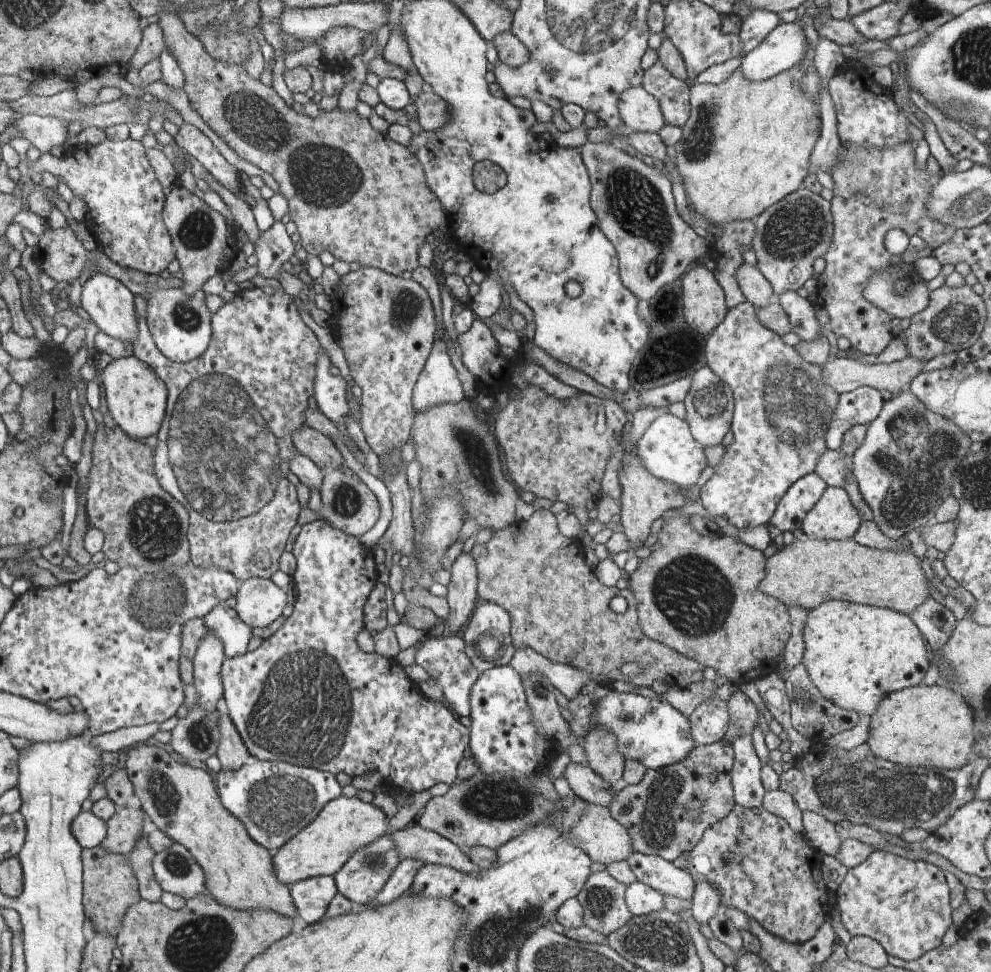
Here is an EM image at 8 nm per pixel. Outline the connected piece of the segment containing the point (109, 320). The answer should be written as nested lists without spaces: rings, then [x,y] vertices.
[[[104,273],[92,275],[82,286],[80,306],[88,312],[100,331],[132,346],[138,338],[138,318],[134,310],[134,294],[123,282]]]

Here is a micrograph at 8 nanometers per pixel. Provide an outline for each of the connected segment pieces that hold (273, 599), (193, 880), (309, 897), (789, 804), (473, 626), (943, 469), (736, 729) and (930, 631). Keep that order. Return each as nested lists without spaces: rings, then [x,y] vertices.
[[[252,577],[240,582],[236,593],[235,609],[242,622],[248,626],[262,628],[272,625],[286,608],[286,592],[271,579]]]
[[[180,843],[157,852],[152,862],[153,873],[164,892],[174,893],[186,900],[208,894],[205,871]]]
[[[318,875],[294,883],[290,887],[298,916],[308,925],[321,921],[337,893],[332,875]]]
[[[780,788],[767,791],[763,798],[762,807],[769,810],[772,814],[786,819],[794,832],[804,834],[802,811],[798,808],[790,792],[786,792]]]
[[[479,601],[474,609],[466,632],[464,634],[465,653],[473,661],[473,665],[477,667],[479,672],[483,672],[493,667],[508,665],[512,660],[512,654],[516,652],[516,647],[512,646],[510,640],[510,617],[509,611],[498,603]]]
[[[906,388],[896,396],[893,396],[890,400],[884,402],[880,414],[869,425],[867,425],[865,441],[856,449],[856,452],[852,456],[852,473],[857,480],[859,491],[864,502],[866,502],[866,504],[872,509],[873,520],[882,529],[882,532],[886,533],[886,536],[889,536],[893,540],[902,539],[905,538],[907,532],[912,530],[918,531],[921,527],[935,522],[937,510],[940,508],[943,500],[951,495],[951,478],[953,472],[956,470],[959,462],[970,454],[969,448],[971,442],[972,440],[968,434],[960,429],[955,422],[936,414],[934,411],[928,410],[922,402],[918,400],[918,397],[914,396],[914,393],[910,388]]]
[[[742,691],[732,693],[727,701],[729,710],[729,728],[724,739],[730,744],[741,736],[752,734],[758,722],[758,709],[752,700]]]
[[[931,596],[913,611],[910,618],[923,634],[929,650],[934,653],[938,653],[949,641],[958,621],[946,605]]]

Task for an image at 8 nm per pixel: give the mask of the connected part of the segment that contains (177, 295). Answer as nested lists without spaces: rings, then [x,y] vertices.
[[[182,287],[158,288],[146,293],[146,325],[149,326],[158,350],[172,362],[187,363],[196,360],[212,344],[212,314],[211,310],[206,308],[207,300],[204,298],[207,296],[204,296],[204,293],[203,289],[198,289],[193,295],[189,295]]]

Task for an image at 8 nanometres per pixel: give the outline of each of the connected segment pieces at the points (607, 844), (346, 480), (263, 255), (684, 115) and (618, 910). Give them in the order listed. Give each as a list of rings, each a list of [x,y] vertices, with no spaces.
[[[587,803],[587,811],[566,833],[594,862],[626,861],[634,852],[629,829],[613,818],[609,807]]]
[[[344,467],[327,469],[323,472],[323,483],[320,490],[323,505],[317,513],[321,516],[321,520],[328,521],[333,527],[343,530],[346,534],[354,535],[354,538],[368,532],[378,520],[376,496],[368,490],[368,486],[356,476],[355,472],[348,472],[348,468],[346,472],[344,472]]]
[[[282,221],[275,223],[255,240],[255,255],[258,258],[258,274],[266,278],[277,278],[282,264],[295,253],[296,238],[291,238]]]
[[[659,60],[646,70],[642,86],[661,103],[666,120],[683,127],[691,113],[690,83],[674,76]]]
[[[608,870],[591,873],[576,896],[584,907],[584,925],[605,935],[620,930],[634,916],[625,901],[626,887]]]

